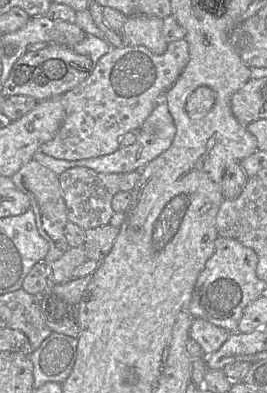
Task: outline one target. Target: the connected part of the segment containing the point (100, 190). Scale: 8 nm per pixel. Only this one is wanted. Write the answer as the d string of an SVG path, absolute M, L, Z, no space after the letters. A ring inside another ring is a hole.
M85 167L70 168L59 175L59 183L66 205L68 221L78 225L85 231L108 225L115 213L111 202L114 195L119 192L119 183L123 175L97 173Z

